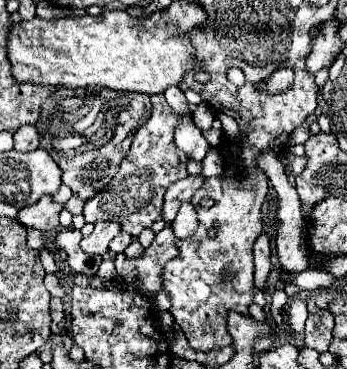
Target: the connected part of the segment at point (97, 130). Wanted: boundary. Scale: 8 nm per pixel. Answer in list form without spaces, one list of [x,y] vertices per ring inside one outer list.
[[[56,87],[56,91],[42,103],[40,123],[36,123],[40,133],[40,147],[46,149],[62,169],[62,183],[72,189],[80,199],[90,199],[98,191],[102,191],[110,179],[114,177],[120,161],[126,157],[134,133],[150,115],[150,97],[146,93],[130,93],[130,91],[114,91],[108,87]]]

